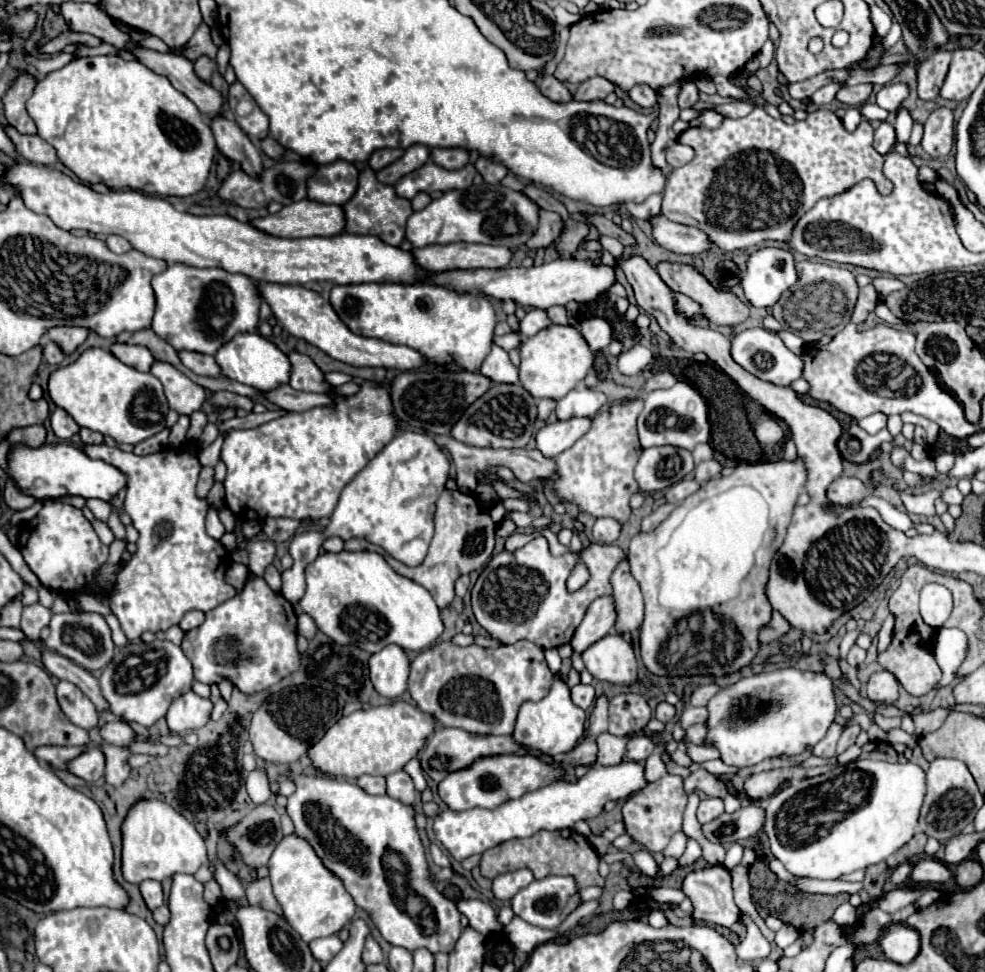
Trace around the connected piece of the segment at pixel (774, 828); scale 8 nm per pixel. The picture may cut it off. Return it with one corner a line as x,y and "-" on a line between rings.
855,759
847,765
837,765
829,773
795,781
779,793
771,795
765,809
765,833
771,853
797,877
837,879
857,869
885,861
901,849
917,831
919,809
925,797
925,773
915,763
887,763
871,759

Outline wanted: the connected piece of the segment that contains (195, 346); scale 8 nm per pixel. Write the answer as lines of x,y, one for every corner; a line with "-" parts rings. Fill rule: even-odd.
183,263
169,265
163,273
155,275
153,281
153,291
157,297
157,307
155,307
155,317
151,329
165,339
169,345
173,345
177,351
189,349
189,351
199,351
199,353
209,353
215,355
215,351
227,343
233,335
237,333
253,333
257,331
257,321
259,321
259,287
257,281
253,281
247,275
233,275
223,269
199,269
199,267
187,267
-
205,291
213,291
215,297
225,297
225,307
227,307
227,323
213,335
205,333
205,315
199,309
205,299

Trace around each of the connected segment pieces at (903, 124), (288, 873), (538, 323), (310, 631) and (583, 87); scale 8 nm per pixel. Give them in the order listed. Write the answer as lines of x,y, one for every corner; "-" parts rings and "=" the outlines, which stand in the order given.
899,111
895,117
895,133
897,133
897,143
907,143
909,135
913,129
913,119
907,111
=
297,835
285,837
275,847
267,867
273,893
283,909
283,915
291,923
291,927
301,935
303,941
309,943
317,937
335,935
345,927
345,923
353,919
357,907
351,895
345,891
341,881
323,867
321,859
315,855
315,851
305,839
=
533,309
529,311
521,321
519,321
519,331
523,337
531,337
535,335
537,331
541,331
543,327
547,327
551,321
547,319
545,311
543,309
=
299,615
297,617
297,633
303,635
305,639
313,639
317,633
317,627
309,615
=
593,77
593,79
587,79
585,83
579,85
579,89
573,93
573,99
579,99
579,101
605,99
611,91
615,91
615,87
607,79

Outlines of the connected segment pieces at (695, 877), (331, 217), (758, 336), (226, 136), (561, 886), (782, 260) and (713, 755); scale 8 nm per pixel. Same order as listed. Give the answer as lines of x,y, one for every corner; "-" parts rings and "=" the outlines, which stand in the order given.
723,865
691,871
683,879
683,893
693,903
691,917
695,921
731,927
739,921
739,907
733,901
729,871
=
309,199
291,203
275,215
253,219
251,225
273,237
331,237
343,231
341,205
323,205
=
745,329
741,333
737,333
735,337
731,337
731,357
735,359
735,363
739,363
745,371
753,373
755,377
775,383
775,385
783,385
787,387
791,381
801,377
803,371
803,361
799,355
791,353
781,337
773,331
767,329
=
217,117
211,121
217,149
231,161
237,161
247,175
259,175
263,171
263,161
259,147
247,139
241,127
229,117
=
571,877
537,879
511,899
517,917
543,929
555,929
577,905
579,893
=
763,247
749,255
741,287
751,305
771,307
785,289
797,283
797,279
795,259
789,249
=
683,737
683,745
685,745
687,755
689,755
691,761
695,761
695,763
703,763
703,761
707,761
707,759
717,759
717,757
719,757
719,751
707,749
707,747
699,747
699,745
693,745
687,737

